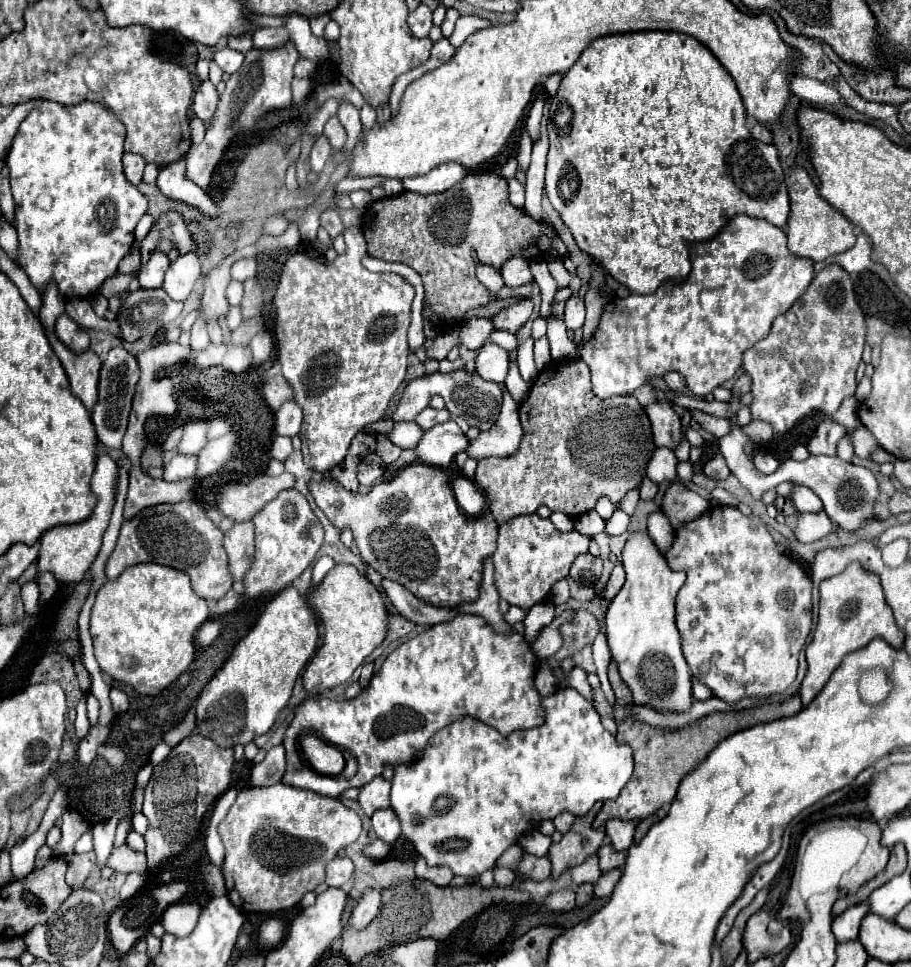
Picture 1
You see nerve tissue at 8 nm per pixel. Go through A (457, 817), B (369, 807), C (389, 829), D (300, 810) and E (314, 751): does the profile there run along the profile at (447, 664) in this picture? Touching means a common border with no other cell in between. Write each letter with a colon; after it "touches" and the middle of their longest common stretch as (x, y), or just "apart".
A: touches (481, 722)
B: touches (370, 780)
C: apart
D: touches (309, 790)
E: touches (312, 766)

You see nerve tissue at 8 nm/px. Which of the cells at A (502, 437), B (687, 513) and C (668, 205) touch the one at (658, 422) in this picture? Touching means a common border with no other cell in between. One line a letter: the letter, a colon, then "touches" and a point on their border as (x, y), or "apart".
A: apart
B: apart
C: apart

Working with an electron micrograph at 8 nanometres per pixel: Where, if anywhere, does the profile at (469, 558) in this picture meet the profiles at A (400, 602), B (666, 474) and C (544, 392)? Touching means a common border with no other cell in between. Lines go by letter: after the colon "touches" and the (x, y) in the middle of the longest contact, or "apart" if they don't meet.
A: touches (415, 595)
B: apart
C: touches (494, 518)

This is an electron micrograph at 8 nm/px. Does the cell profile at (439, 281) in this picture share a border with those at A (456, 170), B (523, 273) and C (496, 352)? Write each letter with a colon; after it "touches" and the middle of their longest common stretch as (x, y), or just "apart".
A: touches (437, 192)
B: touches (513, 256)
C: apart

